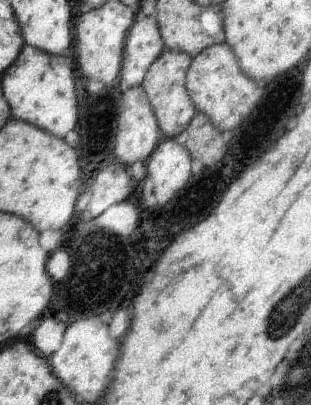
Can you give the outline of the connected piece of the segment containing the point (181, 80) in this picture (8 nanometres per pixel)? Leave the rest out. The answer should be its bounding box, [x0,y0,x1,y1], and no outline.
[142,49,198,139]

